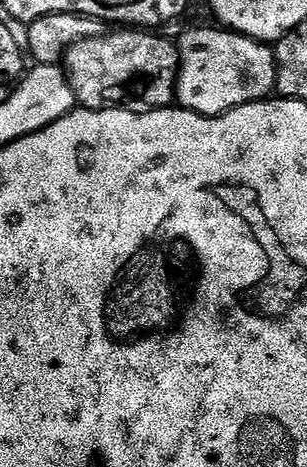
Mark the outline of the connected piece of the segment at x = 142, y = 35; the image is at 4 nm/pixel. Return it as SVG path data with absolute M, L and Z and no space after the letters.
M117 28L112 32L100 34L94 38L79 40L79 44L71 44L63 59L63 69L71 84L71 92L77 98L77 106L86 110L102 109L105 94L112 92L116 86L125 86L132 78L149 78L150 110L163 110L174 105L177 97L177 69L181 58L177 55L178 43L169 38L156 38L156 33L146 32L141 28Z

